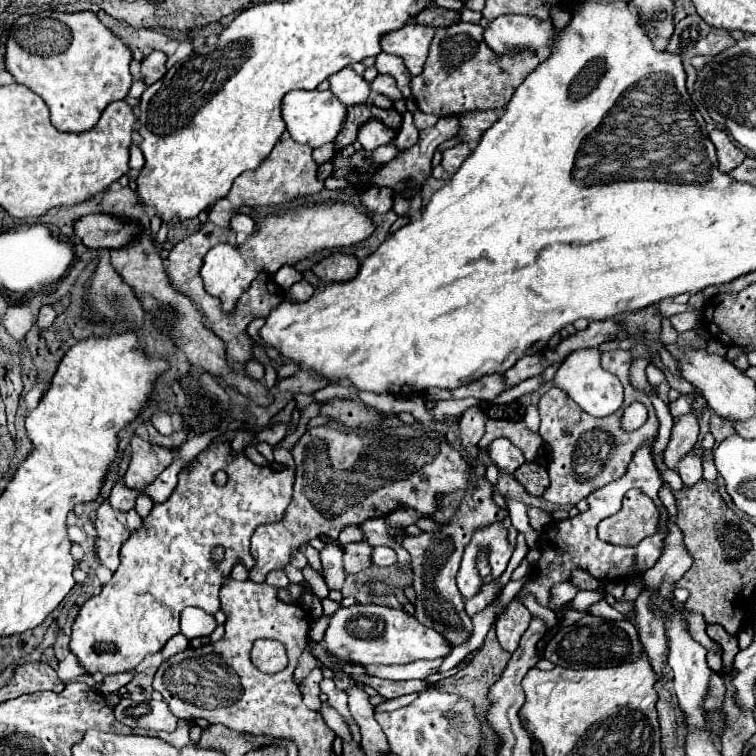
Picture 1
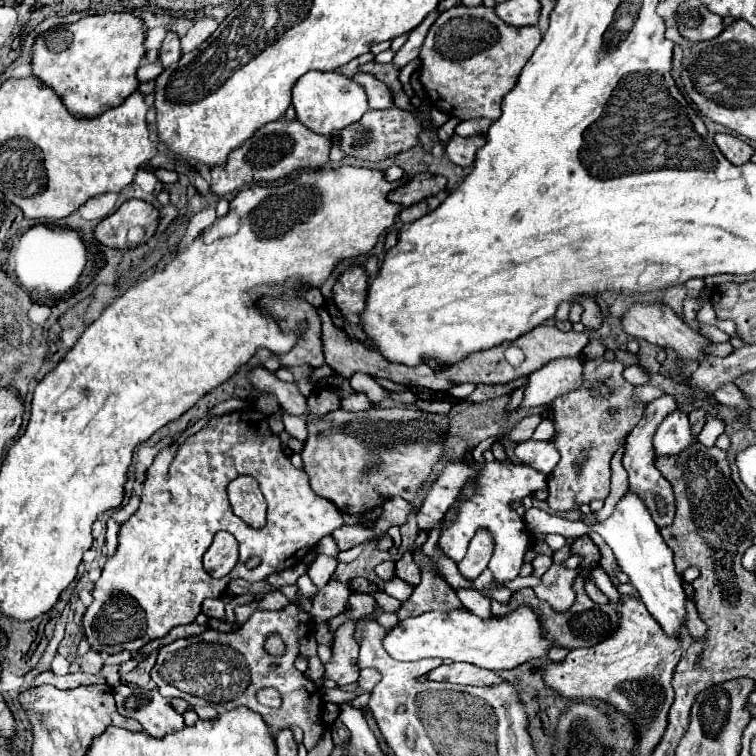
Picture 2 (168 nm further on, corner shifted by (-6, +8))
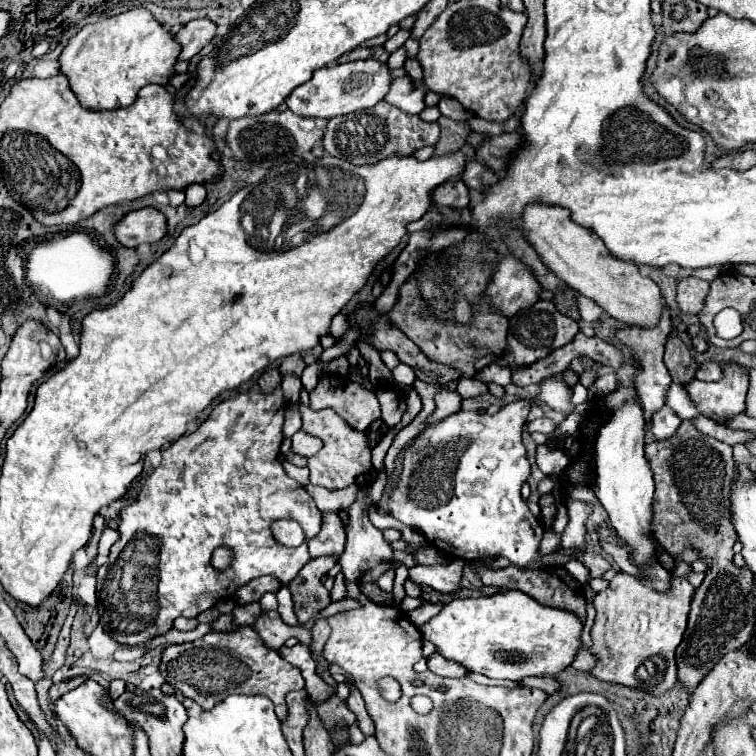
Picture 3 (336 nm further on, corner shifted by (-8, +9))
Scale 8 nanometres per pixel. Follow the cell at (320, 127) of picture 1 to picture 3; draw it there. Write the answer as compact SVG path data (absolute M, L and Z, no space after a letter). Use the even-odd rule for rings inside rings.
M354 60L348 64L336 64L330 68L320 68L314 72L314 76L306 82L300 84L294 92L290 92L290 96L286 98L288 110L298 114L298 116L310 116L310 118L334 118L334 116L344 116L356 110L364 110L364 108L372 108L374 104L378 104L380 100L384 100L386 92L390 90L392 84L392 76L390 76L390 68L380 62L380 60Z

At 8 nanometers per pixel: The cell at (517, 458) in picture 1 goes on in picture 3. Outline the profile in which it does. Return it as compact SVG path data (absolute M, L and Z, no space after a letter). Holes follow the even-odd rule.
M538 446L536 454L538 468L544 474L562 474L566 470L566 464L570 464L570 458L562 450L548 450L546 446Z

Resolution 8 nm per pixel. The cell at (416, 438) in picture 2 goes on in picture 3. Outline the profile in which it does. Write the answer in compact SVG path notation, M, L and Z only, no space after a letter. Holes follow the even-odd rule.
M300 404L300 414L302 414L302 430L310 436L316 436L324 442L322 450L308 458L308 468L310 468L310 482L316 486L324 486L328 490L340 490L348 488L350 484L356 482L358 474L370 472L372 462L370 462L370 452L372 446L366 438L364 432L358 432L350 428L334 410L312 410L304 404Z

